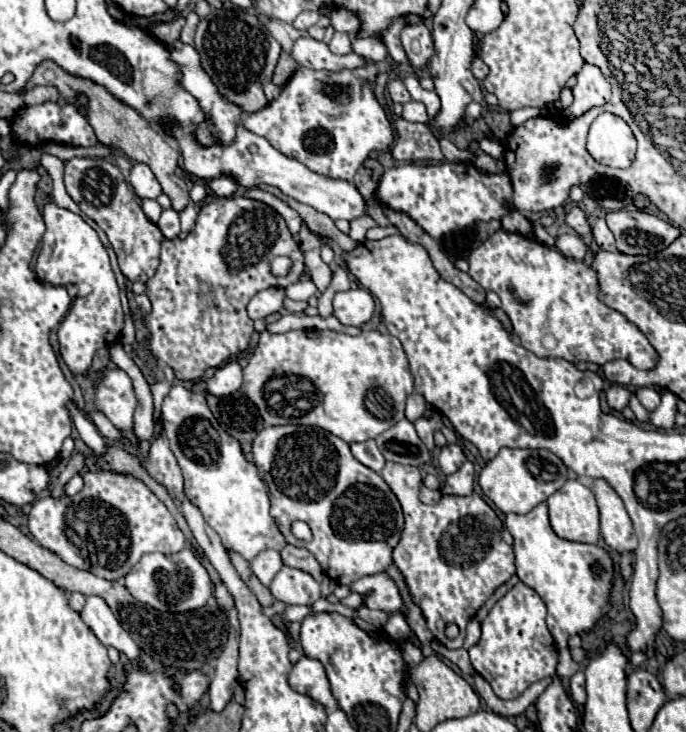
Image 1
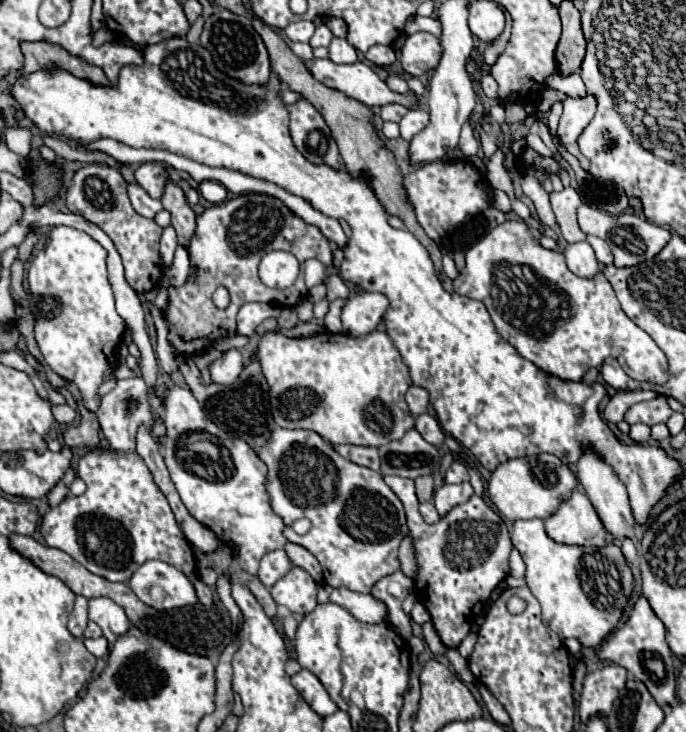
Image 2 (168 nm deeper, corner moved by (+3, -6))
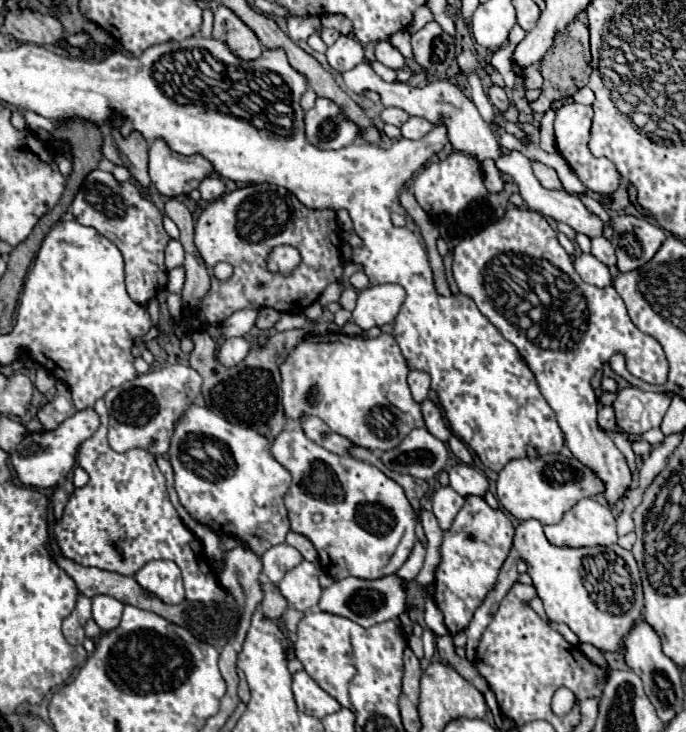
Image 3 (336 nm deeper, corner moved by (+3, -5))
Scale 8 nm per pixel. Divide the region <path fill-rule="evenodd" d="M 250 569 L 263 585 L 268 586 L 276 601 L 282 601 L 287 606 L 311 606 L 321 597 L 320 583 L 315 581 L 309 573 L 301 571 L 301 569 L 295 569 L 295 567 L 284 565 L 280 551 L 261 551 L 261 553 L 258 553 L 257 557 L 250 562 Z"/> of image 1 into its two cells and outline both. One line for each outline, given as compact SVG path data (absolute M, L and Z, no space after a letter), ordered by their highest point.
M274 550L261 551L250 562L251 571L265 586L271 584L275 575L279 573L283 566L283 558L281 558L280 551Z
M284 565L279 573L275 575L271 584L268 585L271 594L278 602L283 602L288 605L305 605L311 606L321 597L320 583L313 579L312 575L301 571L301 569L295 569L295 567L289 567Z

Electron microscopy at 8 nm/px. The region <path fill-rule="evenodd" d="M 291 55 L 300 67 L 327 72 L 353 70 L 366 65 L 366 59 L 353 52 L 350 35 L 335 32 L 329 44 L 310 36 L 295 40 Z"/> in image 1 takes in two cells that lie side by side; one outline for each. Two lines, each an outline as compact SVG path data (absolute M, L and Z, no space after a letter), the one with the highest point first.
M335 32L328 47L336 55L347 55L347 53L353 52L350 35L348 33Z
M302 36L295 40L291 55L300 67L327 72L353 70L366 65L366 59L351 52L347 55L336 55L329 50L323 40L316 41L310 36Z

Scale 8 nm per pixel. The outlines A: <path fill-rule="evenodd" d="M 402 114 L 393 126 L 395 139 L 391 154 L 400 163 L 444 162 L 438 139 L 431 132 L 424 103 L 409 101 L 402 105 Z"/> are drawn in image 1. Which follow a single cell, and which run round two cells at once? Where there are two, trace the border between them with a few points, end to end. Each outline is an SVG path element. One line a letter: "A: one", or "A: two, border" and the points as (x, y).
A: two, border (400, 116), (410, 122), (427, 124)

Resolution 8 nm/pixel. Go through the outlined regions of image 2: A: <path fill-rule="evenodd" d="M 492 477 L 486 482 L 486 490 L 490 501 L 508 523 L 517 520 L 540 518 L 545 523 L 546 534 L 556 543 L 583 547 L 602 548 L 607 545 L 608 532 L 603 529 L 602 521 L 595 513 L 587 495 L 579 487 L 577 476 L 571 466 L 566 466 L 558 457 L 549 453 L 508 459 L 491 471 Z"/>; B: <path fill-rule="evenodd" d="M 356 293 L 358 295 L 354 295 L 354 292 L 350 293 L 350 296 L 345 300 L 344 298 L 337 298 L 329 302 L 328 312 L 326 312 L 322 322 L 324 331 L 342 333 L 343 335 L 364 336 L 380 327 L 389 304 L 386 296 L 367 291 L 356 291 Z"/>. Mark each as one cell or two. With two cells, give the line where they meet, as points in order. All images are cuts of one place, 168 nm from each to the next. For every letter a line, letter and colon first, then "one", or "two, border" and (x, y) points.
A: two, border (578, 487), (561, 503), (543, 520)
B: two, border (345, 300), (339, 314), (341, 332)

